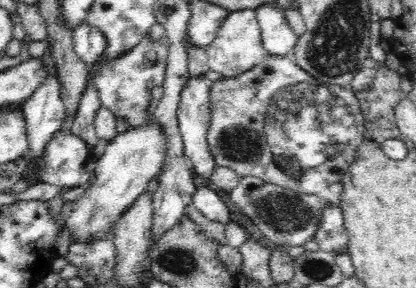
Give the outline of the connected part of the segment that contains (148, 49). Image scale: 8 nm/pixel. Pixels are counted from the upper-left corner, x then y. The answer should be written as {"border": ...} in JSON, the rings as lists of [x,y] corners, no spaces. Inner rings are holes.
{"border":[[[155,22],[141,41],[131,47],[127,53],[107,61],[97,75],[91,77],[93,86],[97,88],[102,107],[109,109],[117,118],[123,117],[129,123],[130,129],[139,129],[149,125],[151,114],[147,108],[151,102],[151,91],[163,85],[169,51],[167,30],[159,22]]]}

